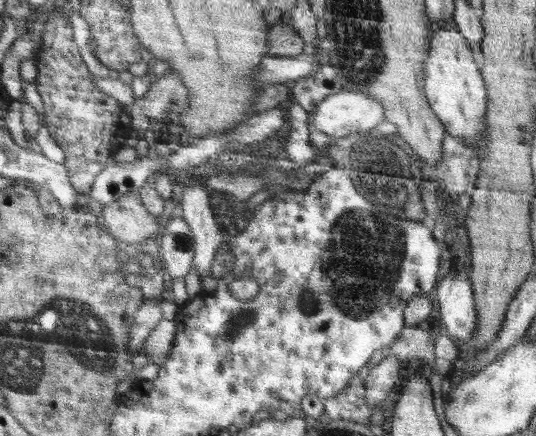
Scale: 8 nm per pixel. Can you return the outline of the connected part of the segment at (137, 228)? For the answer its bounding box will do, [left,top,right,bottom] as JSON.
[101,191,165,243]

